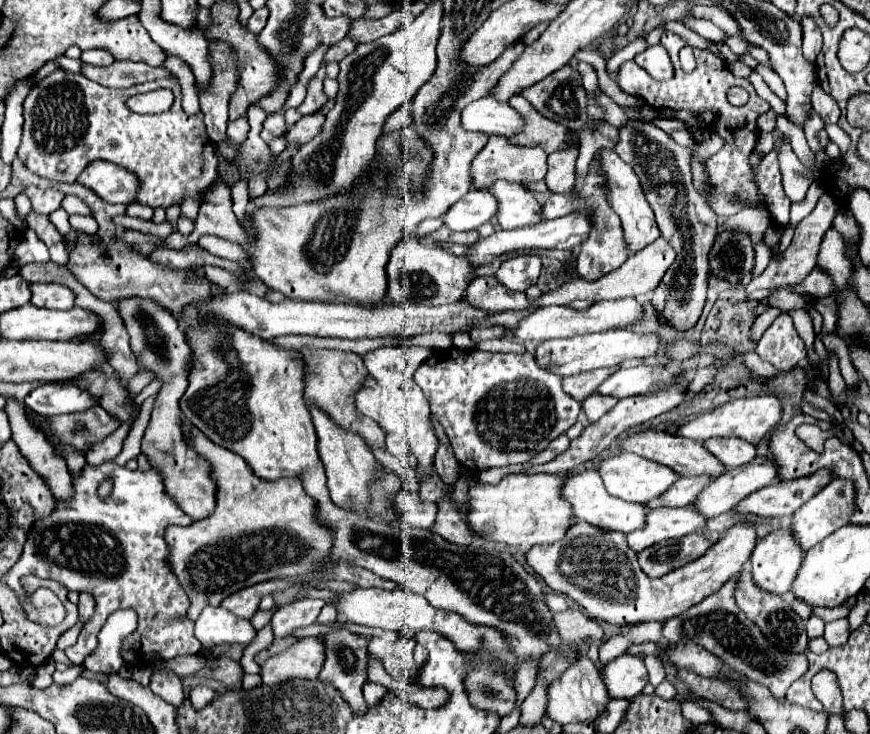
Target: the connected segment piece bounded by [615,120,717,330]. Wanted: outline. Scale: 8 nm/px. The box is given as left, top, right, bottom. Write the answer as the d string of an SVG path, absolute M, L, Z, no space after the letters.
M631 120L619 128L619 138L615 142L615 152L633 166L641 180L647 202L651 204L661 236L677 252L675 262L661 278L653 292L653 306L661 312L671 326L687 330L697 324L707 292L709 278L709 252L717 236L717 214L705 204L691 184L689 168L689 148L679 146L667 132L645 120Z

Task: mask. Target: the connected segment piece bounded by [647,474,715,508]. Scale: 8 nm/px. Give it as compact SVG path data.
M701 474L699 478L679 478L673 488L669 488L663 496L647 502L647 506L649 508L659 508L659 506L673 506L673 508L687 506L687 504L691 504L697 498L699 490L703 490L703 486L707 486L713 480L715 478L707 478L707 474Z

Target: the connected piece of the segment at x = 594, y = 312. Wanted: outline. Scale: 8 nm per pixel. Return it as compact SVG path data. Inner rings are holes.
M619 298L619 300L601 300L589 306L587 310L573 310L569 306L545 306L529 314L519 322L513 330L519 340L529 342L545 342L551 338L573 338L593 332L605 332L611 328L623 328L627 324L635 324L643 318L643 306L635 298Z

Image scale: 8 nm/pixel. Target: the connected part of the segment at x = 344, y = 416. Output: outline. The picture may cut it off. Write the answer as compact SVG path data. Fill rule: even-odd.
M299 350L299 352L303 354L305 366L307 366L307 374L305 374L307 404L323 410L327 416L331 416L335 424L343 426L345 430L359 434L367 442L367 446L371 446L371 450L385 448L385 430L371 418L361 416L361 412L357 412L353 404L353 394L359 390L367 374L361 356L351 352L341 352L341 350Z

